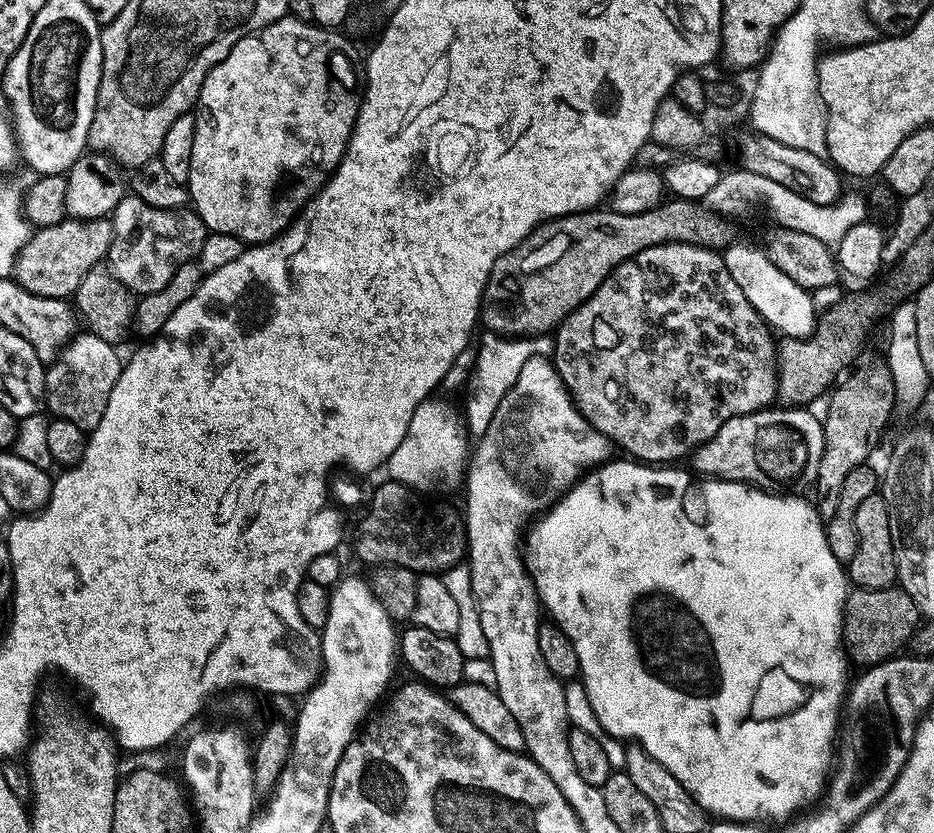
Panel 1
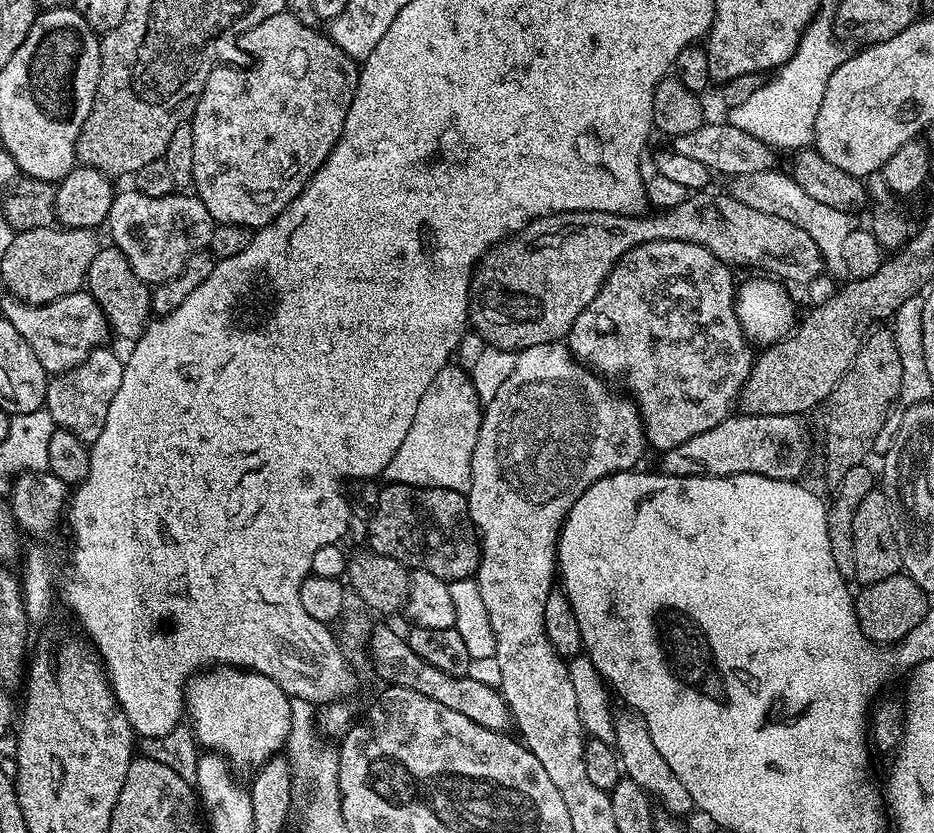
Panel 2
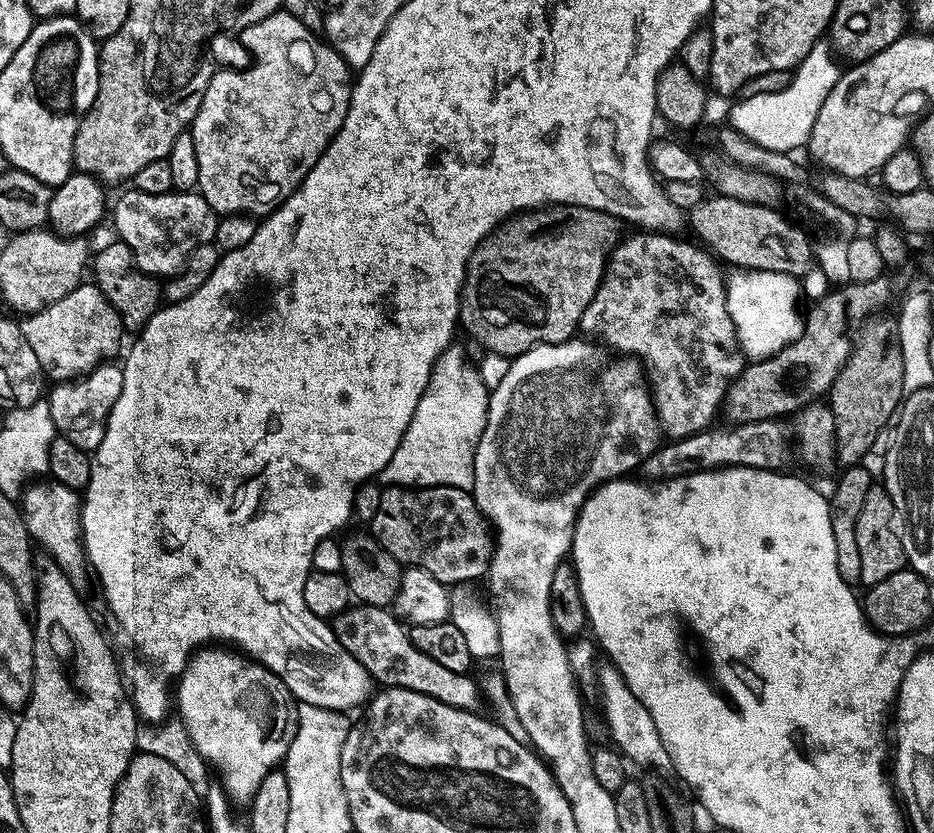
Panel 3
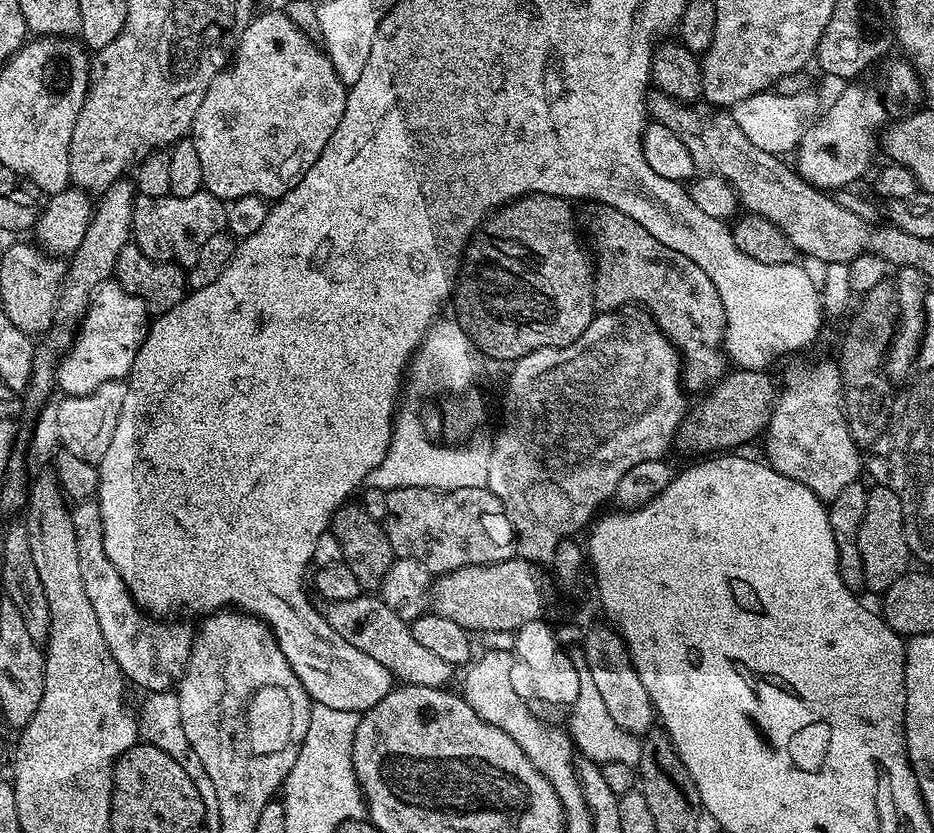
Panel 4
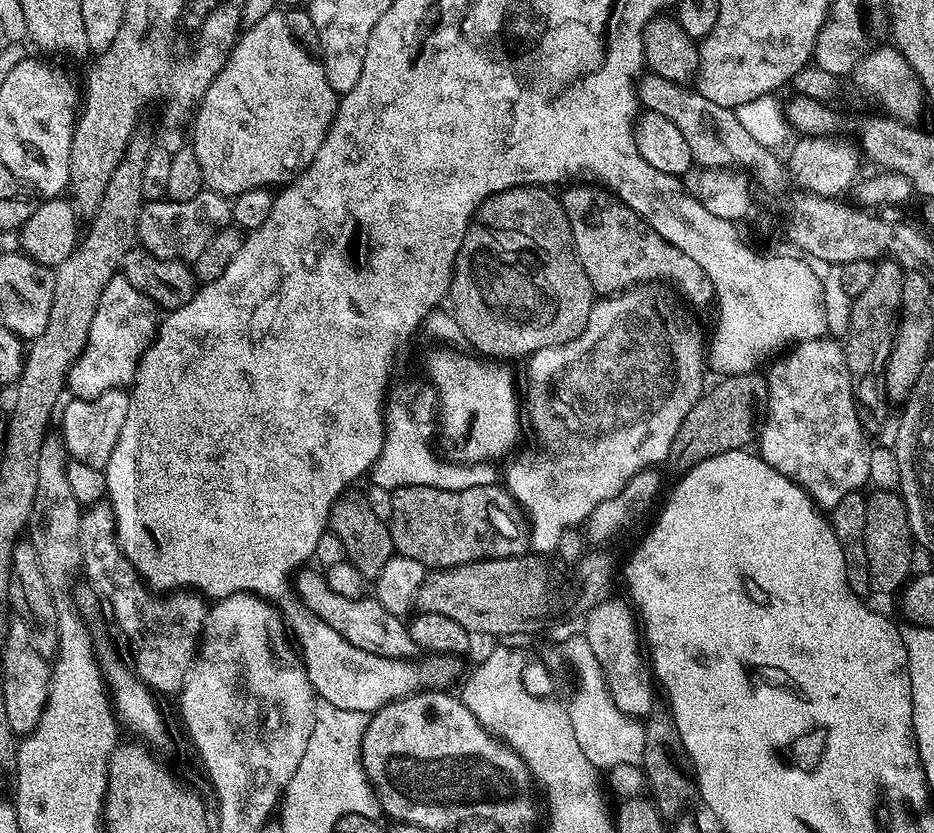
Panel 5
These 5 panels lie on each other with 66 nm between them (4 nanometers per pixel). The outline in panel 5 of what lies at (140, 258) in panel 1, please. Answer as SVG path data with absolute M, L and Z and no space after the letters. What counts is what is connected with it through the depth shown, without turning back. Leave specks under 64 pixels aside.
M205 190L196 195L190 202L174 202L170 199L145 203L140 211L136 234L139 243L150 253L167 254L176 258L181 255L184 244L192 244L196 236L207 237L232 224L232 200L220 192Z

